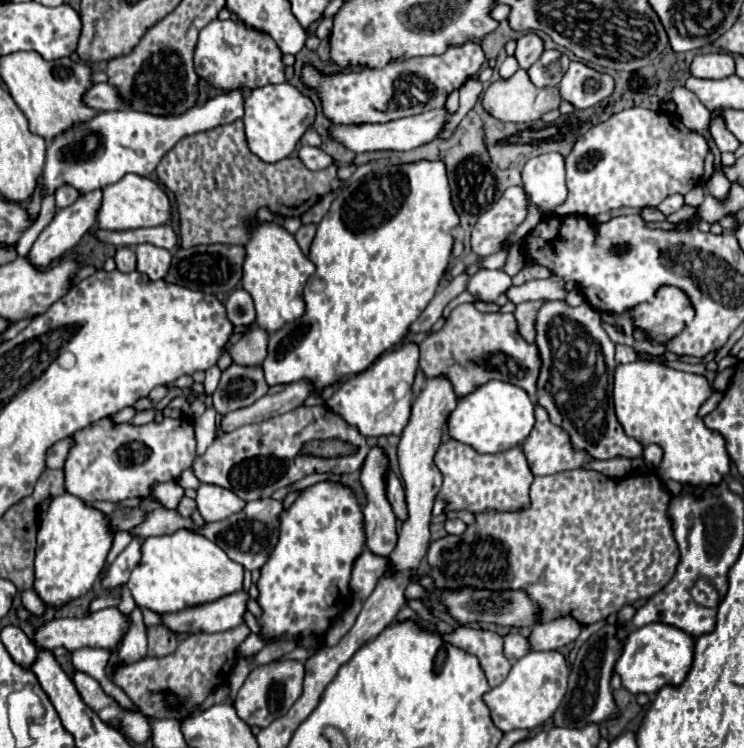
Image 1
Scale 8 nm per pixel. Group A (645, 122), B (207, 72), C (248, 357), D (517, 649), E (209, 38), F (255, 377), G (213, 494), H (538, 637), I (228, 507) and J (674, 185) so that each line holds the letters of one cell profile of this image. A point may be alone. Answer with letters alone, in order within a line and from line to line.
A J
B E
C
D
F
G I
H

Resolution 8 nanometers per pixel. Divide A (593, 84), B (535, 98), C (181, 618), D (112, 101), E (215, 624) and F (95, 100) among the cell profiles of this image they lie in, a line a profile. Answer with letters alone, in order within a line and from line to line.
A
B
C E
D F

